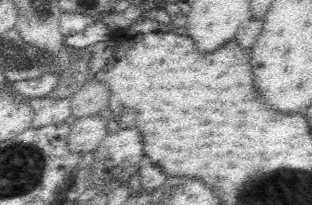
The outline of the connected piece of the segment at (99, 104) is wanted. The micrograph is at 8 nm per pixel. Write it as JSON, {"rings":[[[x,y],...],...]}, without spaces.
{"rings":[[[96,78],[69,91],[69,95],[72,98],[72,115],[77,119],[97,115],[107,108],[111,99],[110,89],[106,87],[105,82]]]}

